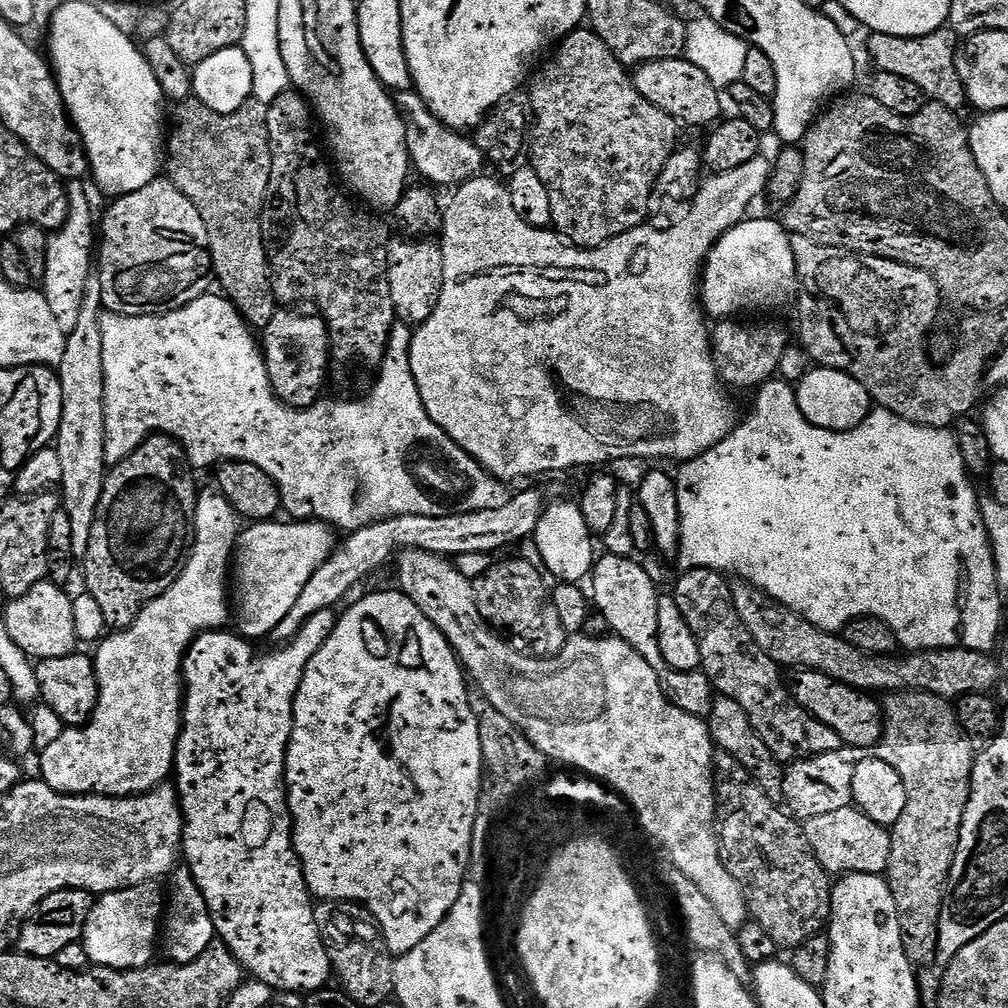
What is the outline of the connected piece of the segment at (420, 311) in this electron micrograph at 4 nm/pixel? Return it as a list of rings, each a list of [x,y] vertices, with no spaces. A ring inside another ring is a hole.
[[[428,238],[399,239],[393,239],[388,245],[390,298],[394,302],[399,323],[419,326],[426,322],[426,318],[430,318],[430,314],[434,314],[434,306],[438,306],[438,298],[442,294],[444,281],[442,250],[439,243]]]

